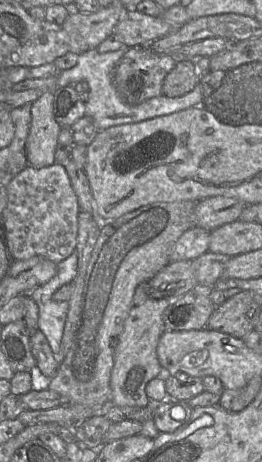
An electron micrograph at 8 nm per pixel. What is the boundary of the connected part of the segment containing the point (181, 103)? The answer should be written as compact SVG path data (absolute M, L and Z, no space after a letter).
M128 47L106 53L101 53L98 49L88 50L78 55L78 61L74 67L60 71L57 74L57 84L59 87L81 80L88 83L90 91L88 100L86 101L86 115L92 118L99 131L113 126L142 122L202 104L204 97L200 83L192 91L180 97L172 98L160 95L135 106L125 103L118 95L112 83L112 70L127 50Z

